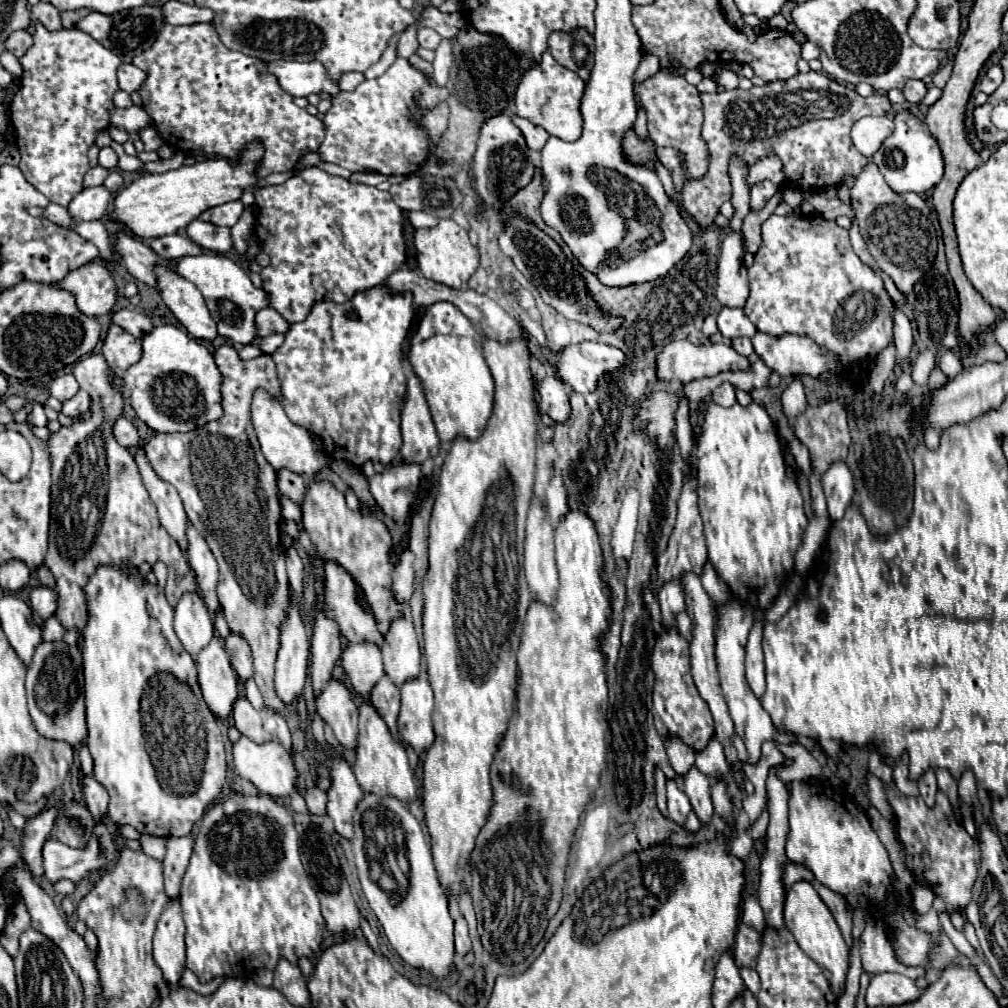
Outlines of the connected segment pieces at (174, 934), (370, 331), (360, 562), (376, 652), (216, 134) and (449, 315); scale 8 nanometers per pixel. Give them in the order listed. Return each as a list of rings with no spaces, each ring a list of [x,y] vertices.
[[[179,898],[167,900],[153,938],[153,956],[169,984],[179,982],[185,968],[185,924]]]
[[[379,284],[355,294],[345,304],[331,300],[317,302],[303,322],[291,326],[285,342],[271,354],[281,380],[281,404],[289,420],[319,436],[335,460],[347,460],[355,466],[363,466],[367,460],[379,460],[387,466],[399,456],[399,414],[407,390],[401,344],[409,332],[411,318],[413,296],[409,292],[391,292],[387,284]]]
[[[311,482],[307,484],[305,496],[301,500],[303,526],[309,538],[313,540],[317,554],[321,560],[339,562],[353,580],[363,588],[367,602],[379,622],[379,632],[385,634],[389,630],[391,620],[399,618],[405,612],[405,604],[397,604],[389,590],[391,584],[391,560],[389,552],[393,548],[391,534],[381,518],[371,512],[353,512],[345,504],[345,496],[331,482]]]
[[[373,642],[349,644],[349,648],[341,654],[341,664],[351,680],[353,690],[363,700],[367,700],[373,684],[377,684],[377,680],[385,674],[381,662],[381,648]]]
[[[163,24],[153,46],[135,56],[133,64],[149,74],[139,90],[143,98],[143,108],[153,118],[161,138],[179,150],[203,150],[205,154],[217,154],[235,160],[239,150],[247,142],[261,138],[265,144],[265,156],[259,168],[259,178],[265,178],[273,172],[291,170],[305,148],[317,150],[321,140],[325,138],[323,120],[295,106],[293,98],[277,84],[277,78],[267,72],[263,60],[225,48],[213,24]]]
[[[437,302],[437,304],[429,306],[425,310],[425,316],[419,322],[417,334],[411,340],[409,360],[411,360],[415,374],[423,382],[423,390],[425,390],[425,396],[427,396],[427,402],[431,408],[431,416],[433,416],[435,428],[437,428],[437,436],[441,442],[451,442],[459,436],[463,436],[467,440],[477,440],[487,426],[489,416],[493,414],[495,386],[493,386],[491,370],[483,358],[481,342],[483,342],[483,336],[475,330],[473,322],[469,318],[465,318],[463,312],[457,306],[453,306],[451,302]]]

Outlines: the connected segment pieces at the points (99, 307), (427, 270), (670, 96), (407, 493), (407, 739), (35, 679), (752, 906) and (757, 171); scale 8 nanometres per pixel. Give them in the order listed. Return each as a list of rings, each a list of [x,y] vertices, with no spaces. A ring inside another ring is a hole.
[[[97,262],[75,268],[57,286],[73,292],[77,308],[87,316],[109,314],[117,300],[117,288],[109,270]]]
[[[439,220],[433,228],[421,228],[415,232],[415,250],[417,264],[425,278],[441,282],[449,288],[465,288],[467,280],[479,266],[479,250],[471,244],[469,234],[455,220]]]
[[[667,70],[657,72],[643,84],[635,86],[635,96],[647,110],[649,120],[649,136],[659,146],[657,154],[659,160],[665,164],[665,168],[671,170],[675,190],[681,192],[687,178],[701,178],[707,170],[707,144],[701,138],[701,124],[703,124],[703,112],[701,112],[701,96],[695,86],[691,86],[683,76],[673,76]],[[679,150],[685,154],[685,170],[683,160],[679,158]]]
[[[401,462],[369,478],[369,488],[379,508],[401,526],[407,524],[411,502],[419,486],[419,476],[421,476],[419,464]]]
[[[425,676],[407,680],[401,686],[401,712],[397,718],[399,738],[415,752],[427,750],[433,740],[433,690]]]
[[[41,642],[27,670],[27,702],[29,714],[39,734],[43,734],[45,738],[63,740],[71,746],[81,744],[87,738],[81,652],[65,652],[63,642]]]
[[[751,896],[745,898],[743,902],[743,918],[741,918],[747,926],[755,928],[757,932],[763,932],[765,930],[765,916],[763,916],[763,910],[759,906],[759,902]]]
[[[767,156],[749,168],[749,188],[753,184],[759,184],[761,180],[770,180],[781,190],[786,189],[784,183],[787,182],[787,178],[783,172],[782,162],[777,156]]]

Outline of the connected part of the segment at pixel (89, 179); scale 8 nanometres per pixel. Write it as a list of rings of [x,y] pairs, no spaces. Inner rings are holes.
[[[95,166],[91,168],[87,174],[85,174],[85,180],[83,180],[83,188],[93,188],[93,186],[101,186],[103,180],[107,178],[109,170],[105,170],[103,166]]]

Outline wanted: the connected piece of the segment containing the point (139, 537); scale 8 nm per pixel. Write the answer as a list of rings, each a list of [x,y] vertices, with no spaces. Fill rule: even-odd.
[[[89,354],[85,360],[81,358],[75,368],[73,376],[77,378],[79,386],[89,392],[91,396],[91,420],[79,419],[73,422],[73,426],[62,426],[53,436],[45,440],[45,450],[51,460],[51,526],[49,526],[49,552],[45,556],[45,566],[53,570],[53,576],[57,580],[55,592],[57,592],[57,612],[55,618],[63,624],[63,628],[71,630],[83,630],[87,624],[87,608],[85,608],[85,584],[91,578],[91,574],[101,564],[131,564],[139,566],[143,562],[155,564],[157,560],[163,560],[169,566],[169,580],[165,586],[165,596],[171,606],[176,606],[179,598],[185,592],[195,592],[195,576],[189,568],[189,562],[185,554],[181,552],[179,544],[165,532],[165,528],[159,522],[157,508],[153,500],[149,498],[149,492],[141,484],[141,476],[137,472],[137,464],[133,460],[133,454],[119,446],[113,438],[113,424],[123,414],[123,396],[113,386],[113,370],[107,366],[105,358],[99,354]],[[95,440],[101,442],[101,454],[89,454],[87,446],[95,446]]]

